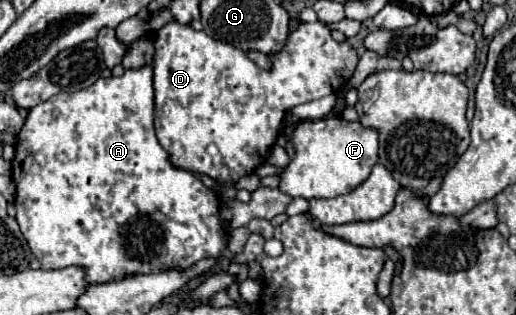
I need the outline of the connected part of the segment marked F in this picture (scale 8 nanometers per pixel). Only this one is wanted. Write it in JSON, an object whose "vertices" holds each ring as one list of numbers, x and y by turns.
{"vertices":[[325,117,319,121,303,121,291,135,295,155,281,175,279,189,289,197,333,197,353,191,357,183,369,177,377,159,377,133,361,127,359,121,345,121,343,117]]}

